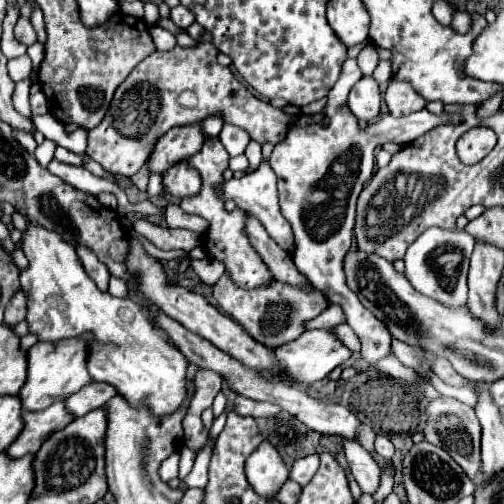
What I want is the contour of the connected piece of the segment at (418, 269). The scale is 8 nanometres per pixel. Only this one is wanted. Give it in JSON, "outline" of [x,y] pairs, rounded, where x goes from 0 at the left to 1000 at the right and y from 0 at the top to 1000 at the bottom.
{"outline":[[[855,450],[827,470],[804,506],[804,546],[812,562],[839,585],[875,597],[891,609],[919,609],[927,601],[927,538],[938,502],[938,470],[923,458],[883,458]]]}

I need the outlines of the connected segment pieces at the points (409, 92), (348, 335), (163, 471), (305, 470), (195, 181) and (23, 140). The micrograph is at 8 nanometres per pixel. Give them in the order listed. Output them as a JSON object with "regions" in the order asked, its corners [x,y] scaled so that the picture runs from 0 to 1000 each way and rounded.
{"regions":[[[[772,161],[772,173],[764,181],[764,204],[780,232],[815,228],[827,216],[843,216],[847,208],[847,200],[835,188],[827,188],[812,161]]],[[[677,641],[677,645],[669,645],[669,649],[657,653],[657,657],[669,665],[669,673],[673,673],[681,685],[688,685],[688,692],[712,696],[712,673],[708,673],[708,665],[692,653],[688,641]]],[[[343,899],[343,907],[331,907],[319,927],[315,927],[315,946],[319,954],[335,954],[335,950],[347,950],[355,942],[355,899]]],[[[613,903],[613,907],[589,911],[589,915],[581,919],[581,927],[577,927],[573,950],[589,954],[597,966],[605,966],[605,962],[617,954],[621,938],[629,935],[629,927],[633,927],[633,907],[629,907],[629,903]]],[[[359,319],[351,327],[343,327],[335,339],[323,343],[323,371],[327,379],[335,379],[343,391],[371,391],[395,379],[399,371],[399,351],[387,335],[379,335],[371,327],[371,319]]],[[[30,260],[30,276],[34,276],[58,304],[65,304],[65,296],[73,292],[73,284],[69,284],[62,260]]]]}

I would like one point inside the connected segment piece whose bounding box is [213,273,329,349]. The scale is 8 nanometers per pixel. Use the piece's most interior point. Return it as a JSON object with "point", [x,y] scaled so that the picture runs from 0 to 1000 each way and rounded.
{"point":[542,625]}

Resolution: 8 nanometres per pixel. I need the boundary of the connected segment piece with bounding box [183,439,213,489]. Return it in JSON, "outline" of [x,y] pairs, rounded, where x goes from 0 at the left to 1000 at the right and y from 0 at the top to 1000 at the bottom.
{"outline":[[[411,871],[407,887],[391,899],[391,911],[387,911],[379,938],[363,950],[371,958],[371,966],[399,966],[403,970],[411,962],[411,927],[415,927],[419,899],[423,899],[423,875]]]}

